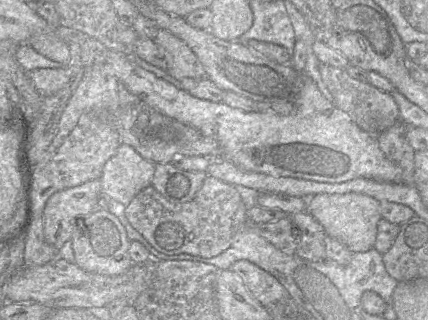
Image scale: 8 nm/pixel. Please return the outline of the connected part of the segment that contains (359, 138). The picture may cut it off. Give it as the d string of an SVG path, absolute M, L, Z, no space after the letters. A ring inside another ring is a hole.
M108 48L105 61L127 89L160 113L197 129L205 136L214 138L220 149L221 159L230 161L241 169L266 173L275 177L292 177L325 183L342 183L357 178L401 183L401 169L388 160L379 147L378 135L362 130L352 118L334 103L327 100L310 79L303 77L301 89L290 115L279 115L270 110L244 111L222 101L214 102L197 98L182 88L158 78L140 67L134 56Z

